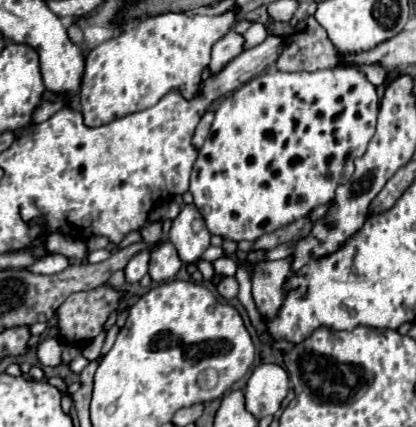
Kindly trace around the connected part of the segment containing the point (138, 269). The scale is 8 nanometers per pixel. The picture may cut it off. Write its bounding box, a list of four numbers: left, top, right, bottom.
[125,249,149,283]

